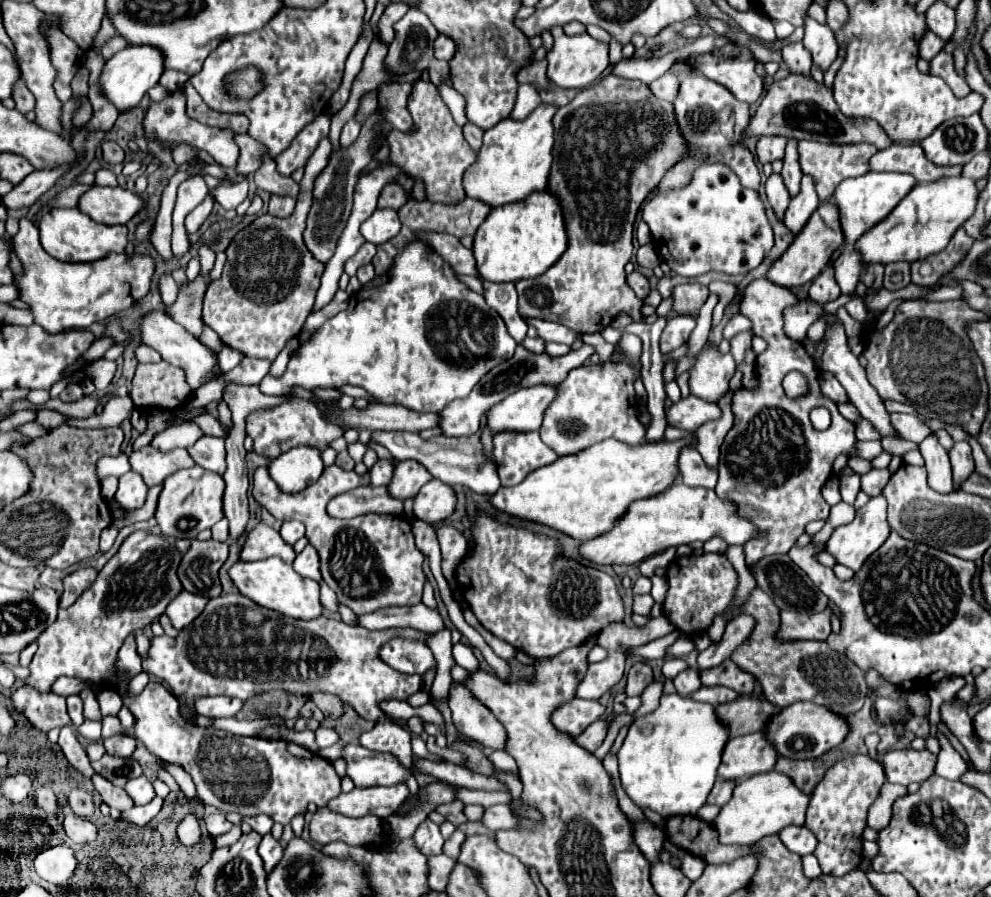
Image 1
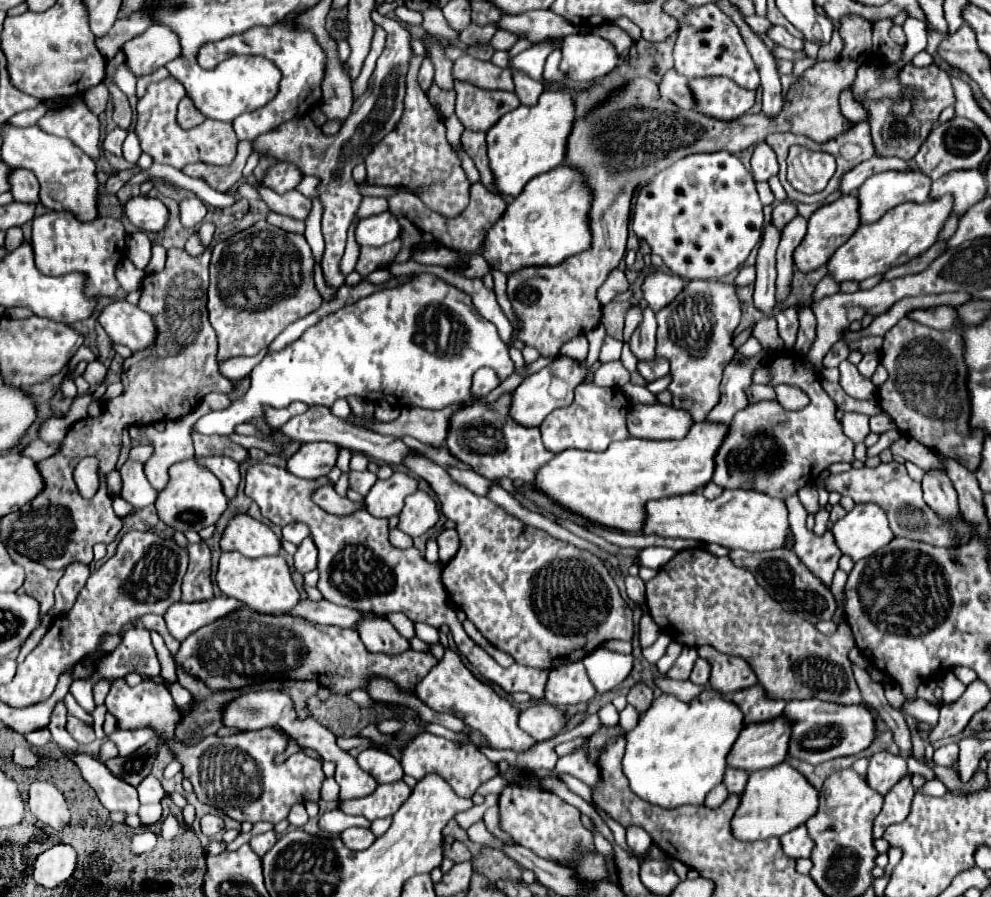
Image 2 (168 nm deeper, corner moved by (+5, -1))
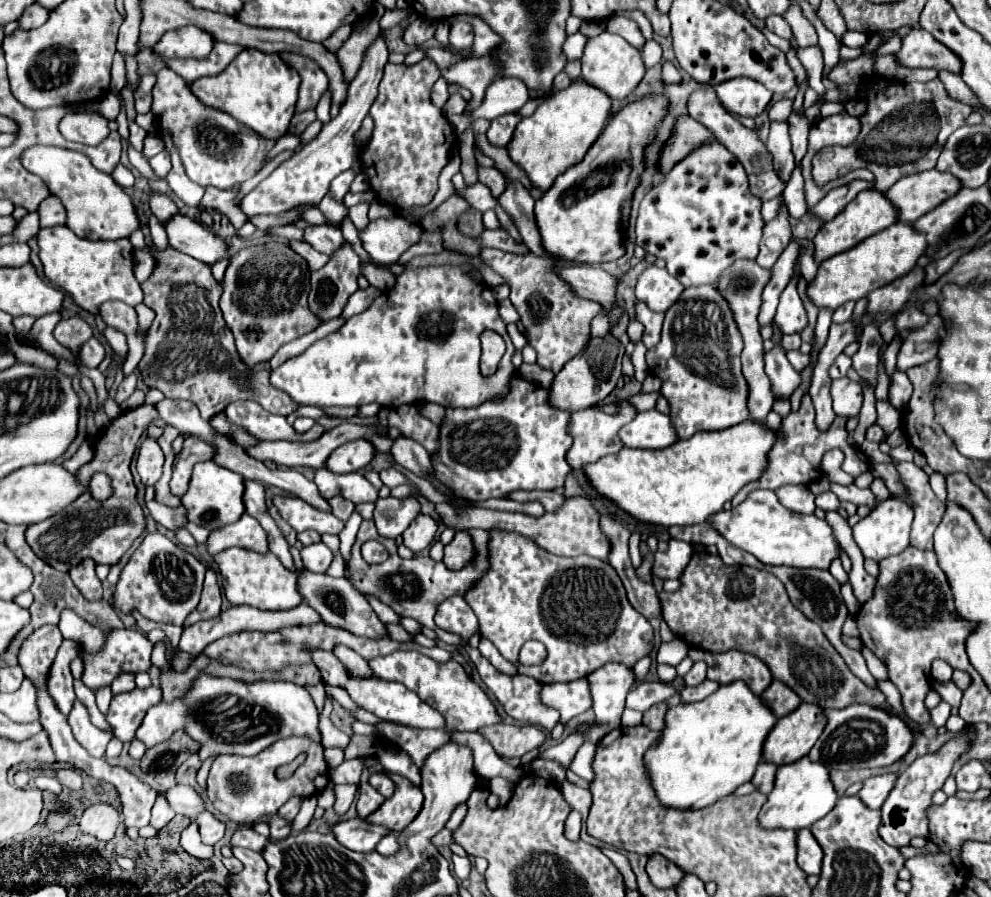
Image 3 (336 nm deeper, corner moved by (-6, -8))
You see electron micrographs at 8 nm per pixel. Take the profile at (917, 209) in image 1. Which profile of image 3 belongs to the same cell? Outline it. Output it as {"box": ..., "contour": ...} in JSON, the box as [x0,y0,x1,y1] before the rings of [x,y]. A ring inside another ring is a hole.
{"box":[807,223,927,311],"contour":[[[905,223],[891,225],[871,235],[869,239],[861,241],[853,249],[847,249],[845,253],[837,253],[835,257],[823,261],[819,265],[815,279],[807,285],[807,297],[819,309],[825,307],[831,311],[835,311],[847,301],[859,301],[867,297],[867,293],[871,293],[873,289],[879,289],[909,273],[915,267],[917,259],[923,255],[925,247],[927,247],[925,235],[915,231],[911,225]]]}

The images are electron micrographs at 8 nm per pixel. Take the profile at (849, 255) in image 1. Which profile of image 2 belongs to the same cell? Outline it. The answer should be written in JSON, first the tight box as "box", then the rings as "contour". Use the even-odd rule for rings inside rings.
{"box":[814,276,840,298],"contour":[[[824,276],[816,290],[814,290],[814,296],[816,298],[822,298],[822,296],[828,296],[828,294],[834,294],[834,292],[840,292],[840,282],[836,282],[832,276]]]}

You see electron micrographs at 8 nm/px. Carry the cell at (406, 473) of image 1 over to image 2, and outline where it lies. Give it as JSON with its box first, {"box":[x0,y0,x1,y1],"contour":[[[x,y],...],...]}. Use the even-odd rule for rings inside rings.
{"box":[364,472,418,518],"contour":[[[394,472],[388,480],[378,480],[370,494],[364,498],[366,510],[378,518],[390,518],[400,514],[404,498],[418,490],[418,480],[406,472]]]}

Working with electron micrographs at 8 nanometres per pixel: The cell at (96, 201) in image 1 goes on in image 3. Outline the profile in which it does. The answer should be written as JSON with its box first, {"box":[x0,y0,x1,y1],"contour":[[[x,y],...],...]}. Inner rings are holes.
{"box":[165,215,231,265],"contour":[[[177,215],[165,223],[169,245],[195,257],[205,265],[213,265],[217,261],[231,261],[229,245],[215,235],[211,229],[203,227],[199,221],[193,221],[185,215]]]}

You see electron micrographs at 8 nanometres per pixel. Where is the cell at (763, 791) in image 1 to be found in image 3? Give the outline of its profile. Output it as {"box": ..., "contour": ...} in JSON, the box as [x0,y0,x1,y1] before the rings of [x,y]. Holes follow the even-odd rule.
{"box":[759,757,837,829],"contour":[[[803,757],[795,763],[783,765],[777,769],[775,787],[767,797],[767,803],[763,805],[759,813],[759,821],[765,829],[785,827],[785,829],[805,829],[811,827],[815,821],[823,819],[835,805],[837,793],[829,779],[829,769],[823,765],[813,763],[809,757]]]}

